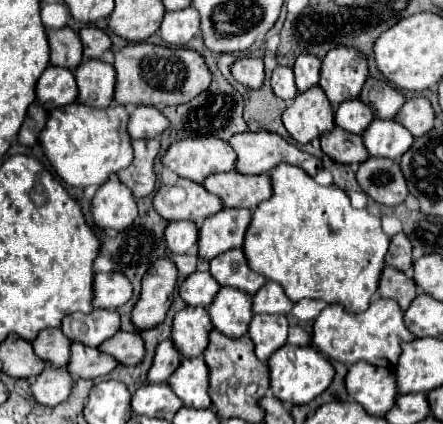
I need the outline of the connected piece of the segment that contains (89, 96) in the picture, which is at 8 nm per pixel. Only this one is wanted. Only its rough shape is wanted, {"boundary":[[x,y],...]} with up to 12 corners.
{"boundary":[[102,60],[74,72],[78,102],[108,108],[116,72]]}

